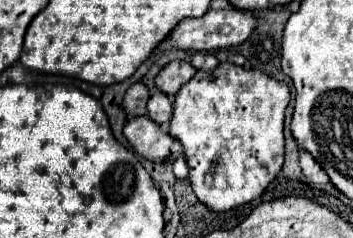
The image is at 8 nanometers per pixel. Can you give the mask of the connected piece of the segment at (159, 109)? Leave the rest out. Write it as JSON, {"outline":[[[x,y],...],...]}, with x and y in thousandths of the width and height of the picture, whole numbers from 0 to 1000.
{"outline":[[[456,382],[433,391],[428,416],[422,416],[422,441],[416,441],[416,475],[422,475],[422,492],[428,492],[462,550],[473,550],[479,508],[484,508],[484,483],[490,483],[484,416],[479,416],[467,391],[456,391]]]}

